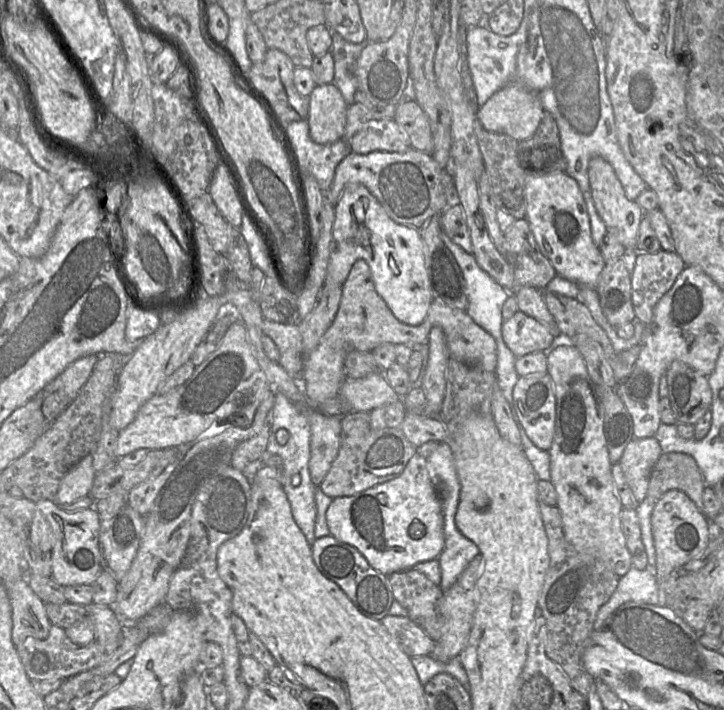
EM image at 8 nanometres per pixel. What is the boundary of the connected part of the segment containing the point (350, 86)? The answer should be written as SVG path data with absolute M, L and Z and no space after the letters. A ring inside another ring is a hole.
M332 32L332 39L329 50L334 59L332 84L340 90L349 106L354 103L354 95L358 91L355 63L367 43L348 42L336 32Z

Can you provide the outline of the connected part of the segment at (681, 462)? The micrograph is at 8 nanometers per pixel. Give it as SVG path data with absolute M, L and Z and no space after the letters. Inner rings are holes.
M671 452L662 454L653 466L648 495L658 500L669 490L680 490L702 510L706 486L703 474L691 455Z

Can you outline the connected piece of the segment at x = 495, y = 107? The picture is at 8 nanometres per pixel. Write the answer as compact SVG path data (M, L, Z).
M514 84L504 86L481 105L474 103L474 110L480 126L489 131L504 133L517 140L526 140L535 134L545 111L535 92Z

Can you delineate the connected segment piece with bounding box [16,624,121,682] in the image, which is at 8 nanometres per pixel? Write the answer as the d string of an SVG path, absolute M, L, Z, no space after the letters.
M50 624L49 634L45 639L28 636L21 644L16 645L16 649L25 672L32 682L65 680L107 661L119 647L120 641L121 639L107 644L93 641L87 646L79 646L67 637L65 629Z

